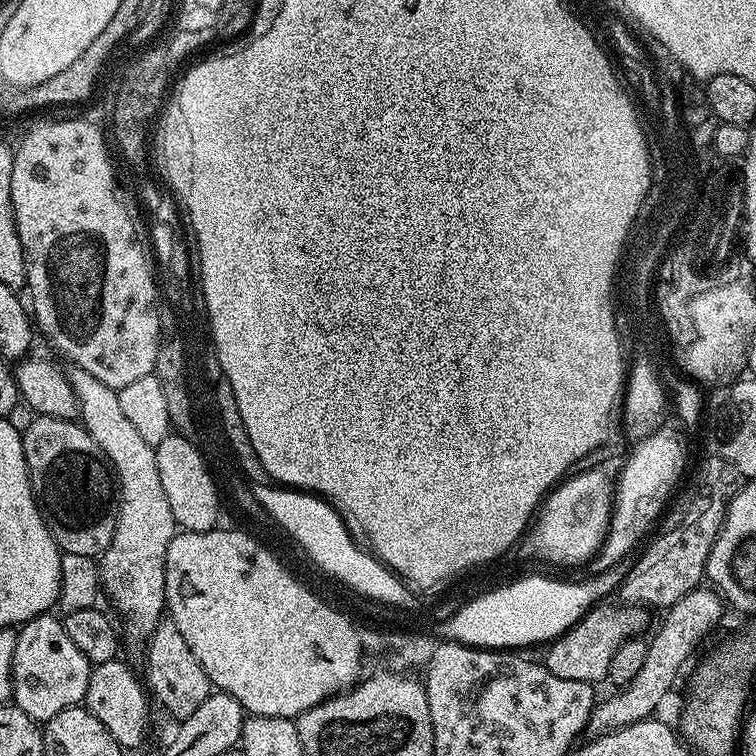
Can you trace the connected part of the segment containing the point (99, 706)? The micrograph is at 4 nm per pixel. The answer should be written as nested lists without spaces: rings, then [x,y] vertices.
[[[117,658],[93,667],[82,704],[90,714],[94,714],[94,718],[98,718],[98,722],[102,722],[102,726],[106,726],[106,730],[110,730],[121,749],[128,750],[138,747],[148,732],[150,696],[141,677],[136,677],[122,661]]]

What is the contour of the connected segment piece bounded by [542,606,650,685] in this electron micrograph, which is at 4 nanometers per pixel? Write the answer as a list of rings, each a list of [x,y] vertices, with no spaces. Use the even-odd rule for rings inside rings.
[[[604,606],[593,607],[571,629],[547,645],[548,653],[542,657],[542,663],[550,670],[550,674],[558,674],[558,678],[570,678],[574,682],[595,685],[596,680],[609,675],[610,658],[614,658],[618,646],[645,631],[643,628],[648,624],[649,609],[643,606],[602,607]]]

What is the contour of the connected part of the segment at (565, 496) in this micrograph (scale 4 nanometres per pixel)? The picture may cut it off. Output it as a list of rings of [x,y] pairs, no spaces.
[[[579,472],[569,475],[544,497],[531,525],[530,535],[527,537],[528,544],[532,547],[531,555],[545,565],[587,565],[604,544],[608,523],[612,521],[613,481],[608,481],[604,472]]]

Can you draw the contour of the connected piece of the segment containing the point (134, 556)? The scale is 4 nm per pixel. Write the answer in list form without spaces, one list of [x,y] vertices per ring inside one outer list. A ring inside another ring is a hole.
[[[75,366],[69,367],[66,372],[68,385],[76,396],[79,423],[98,442],[105,460],[108,461],[114,473],[115,483],[118,485],[118,503],[116,506],[116,525],[114,538],[110,546],[99,557],[100,587],[103,595],[112,599],[114,607],[120,611],[124,619],[122,632],[125,637],[132,640],[147,641],[152,631],[158,627],[166,612],[164,598],[164,583],[166,582],[166,550],[175,538],[178,525],[174,514],[170,514],[170,501],[166,498],[166,490],[162,490],[162,478],[158,478],[158,462],[156,449],[153,444],[146,442],[138,435],[138,429],[126,419],[122,405],[118,402],[118,391],[106,386],[106,382],[98,382],[94,374],[86,374],[86,370]]]

